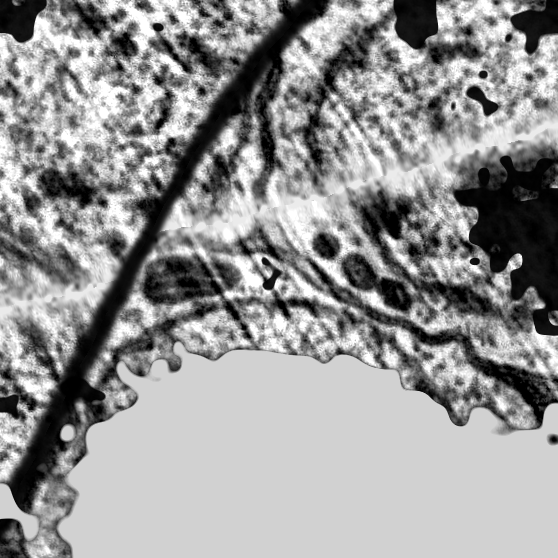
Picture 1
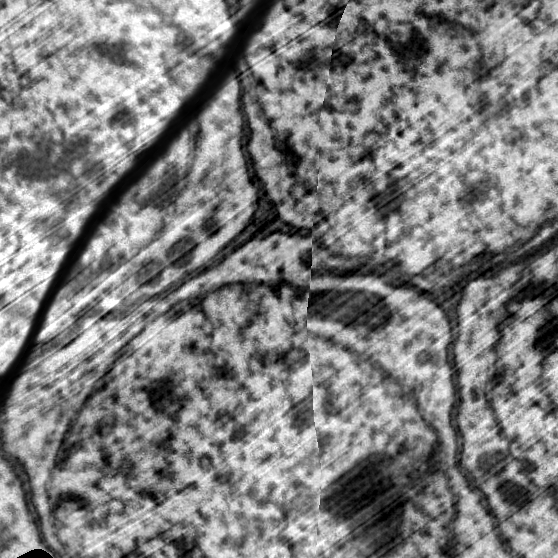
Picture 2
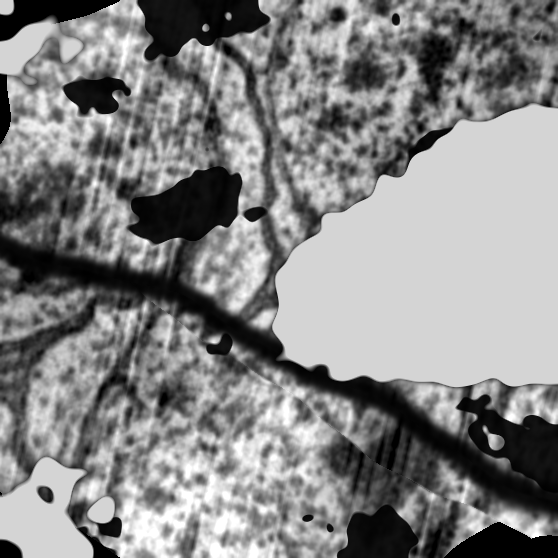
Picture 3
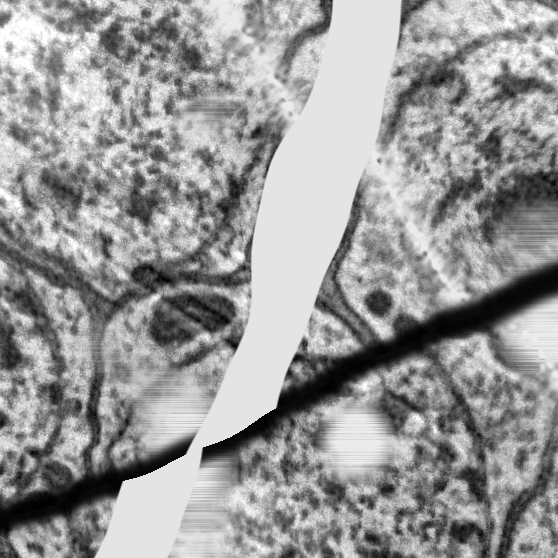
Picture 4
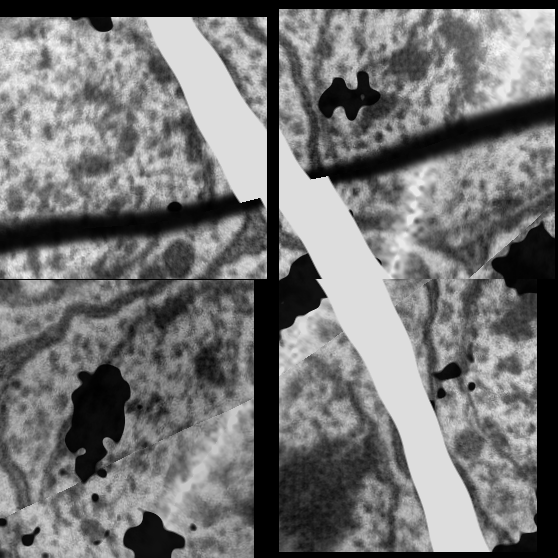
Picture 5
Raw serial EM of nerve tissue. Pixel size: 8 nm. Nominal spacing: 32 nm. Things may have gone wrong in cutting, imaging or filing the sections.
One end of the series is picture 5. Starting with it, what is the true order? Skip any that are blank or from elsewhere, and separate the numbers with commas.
5, 3, 2, 4, 1

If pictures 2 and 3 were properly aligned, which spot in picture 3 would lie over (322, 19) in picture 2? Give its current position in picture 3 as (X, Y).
(346, 78)

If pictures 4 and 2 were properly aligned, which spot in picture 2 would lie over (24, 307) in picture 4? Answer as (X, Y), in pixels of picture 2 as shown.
(529, 297)

